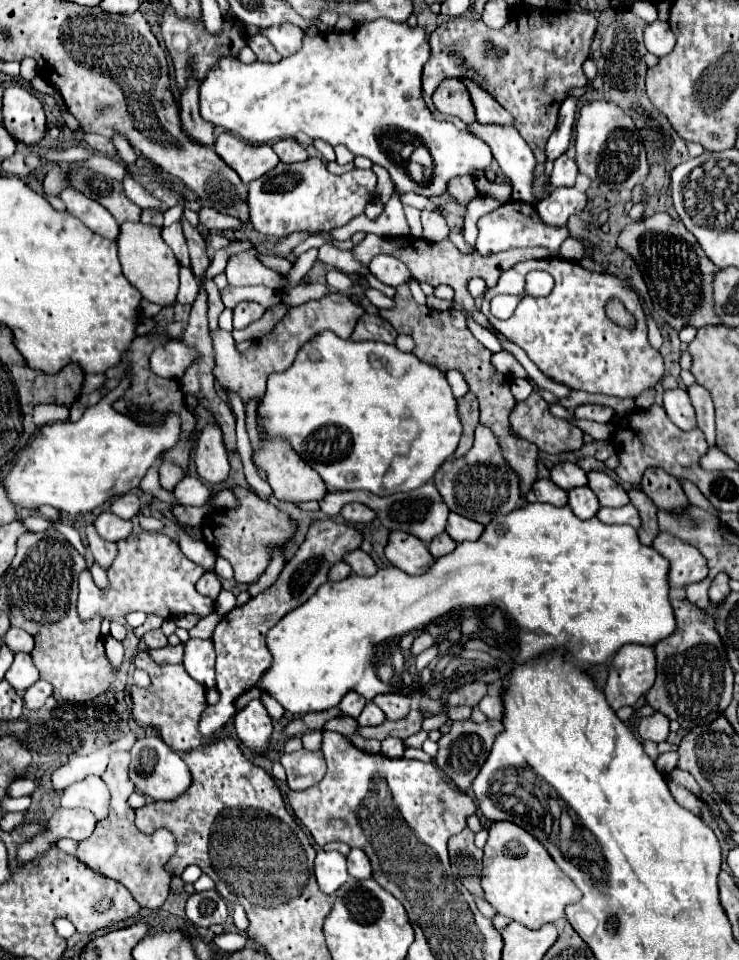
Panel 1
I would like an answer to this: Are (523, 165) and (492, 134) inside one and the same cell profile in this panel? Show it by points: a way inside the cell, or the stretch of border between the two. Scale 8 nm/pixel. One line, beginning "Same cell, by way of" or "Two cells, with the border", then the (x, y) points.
Same cell, by way of (504, 153)

